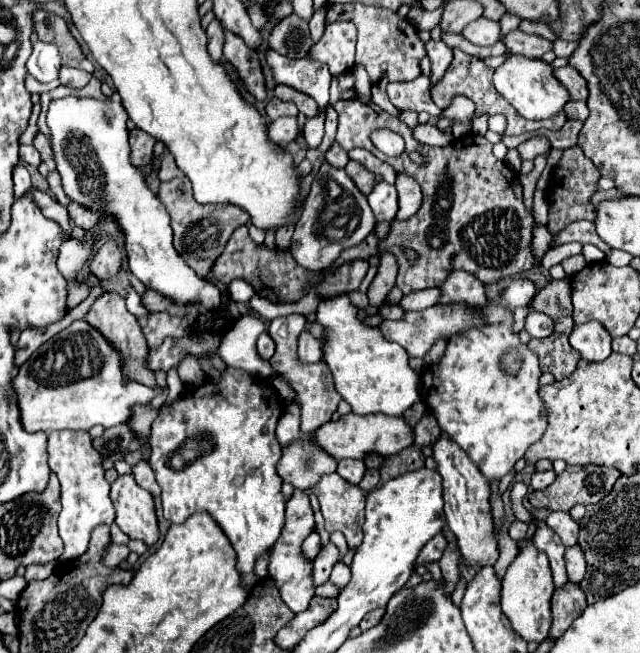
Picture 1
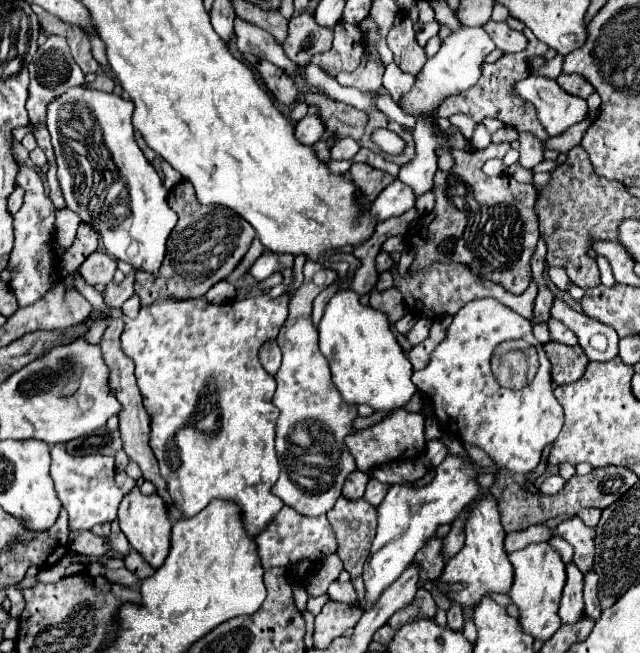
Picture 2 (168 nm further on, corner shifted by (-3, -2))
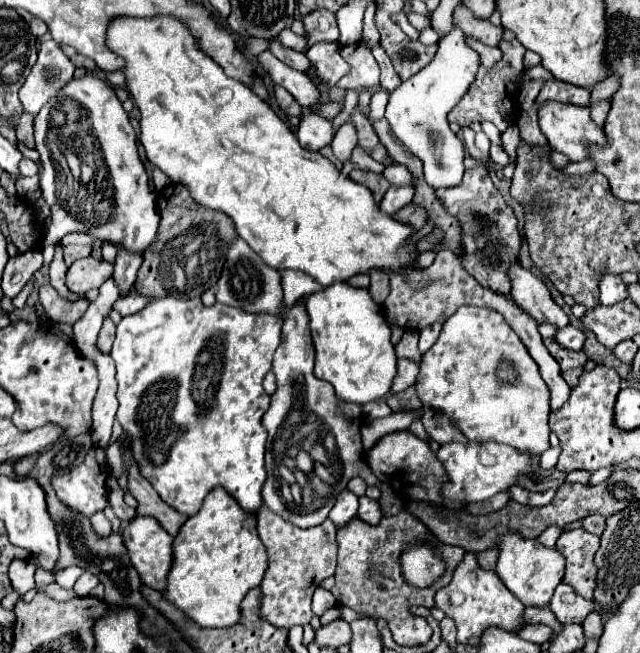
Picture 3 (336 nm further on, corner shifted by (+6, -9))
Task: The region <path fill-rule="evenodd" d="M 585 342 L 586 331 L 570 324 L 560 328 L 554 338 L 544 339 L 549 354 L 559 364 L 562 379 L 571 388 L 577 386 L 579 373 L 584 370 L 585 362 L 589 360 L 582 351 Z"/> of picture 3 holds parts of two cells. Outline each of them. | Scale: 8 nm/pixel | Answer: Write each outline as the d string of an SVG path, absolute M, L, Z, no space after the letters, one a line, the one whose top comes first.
M568 325L560 328L554 337L565 349L570 349L570 351L581 351L586 342L586 331L578 329L573 325Z
M555 338L544 339L549 354L557 361L561 370L562 379L565 379L569 387L574 388L578 384L578 376L584 370L585 362L589 360L586 353L570 351L557 343Z

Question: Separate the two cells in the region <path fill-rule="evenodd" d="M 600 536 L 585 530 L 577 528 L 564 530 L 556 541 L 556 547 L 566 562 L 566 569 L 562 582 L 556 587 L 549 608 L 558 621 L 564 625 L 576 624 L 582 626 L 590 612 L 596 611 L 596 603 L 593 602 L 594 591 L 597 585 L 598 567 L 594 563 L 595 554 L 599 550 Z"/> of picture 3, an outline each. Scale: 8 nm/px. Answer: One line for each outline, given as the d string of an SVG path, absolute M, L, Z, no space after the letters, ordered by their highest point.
M577 528L564 530L556 541L556 547L566 562L562 582L571 585L583 599L593 600L597 585L598 567L594 563L599 550L600 536Z
M561 582L554 591L549 608L563 626L582 626L590 612L596 611L597 606L593 600L583 599L578 595L571 585Z

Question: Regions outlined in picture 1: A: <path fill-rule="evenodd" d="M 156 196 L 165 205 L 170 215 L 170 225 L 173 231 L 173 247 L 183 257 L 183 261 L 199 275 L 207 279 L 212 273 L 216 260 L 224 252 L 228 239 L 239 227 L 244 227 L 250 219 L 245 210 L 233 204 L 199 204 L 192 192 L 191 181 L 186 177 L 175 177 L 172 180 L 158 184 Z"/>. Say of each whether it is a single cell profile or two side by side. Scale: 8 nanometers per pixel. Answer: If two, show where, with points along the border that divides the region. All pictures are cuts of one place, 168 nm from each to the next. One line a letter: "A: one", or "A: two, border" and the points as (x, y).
A: one

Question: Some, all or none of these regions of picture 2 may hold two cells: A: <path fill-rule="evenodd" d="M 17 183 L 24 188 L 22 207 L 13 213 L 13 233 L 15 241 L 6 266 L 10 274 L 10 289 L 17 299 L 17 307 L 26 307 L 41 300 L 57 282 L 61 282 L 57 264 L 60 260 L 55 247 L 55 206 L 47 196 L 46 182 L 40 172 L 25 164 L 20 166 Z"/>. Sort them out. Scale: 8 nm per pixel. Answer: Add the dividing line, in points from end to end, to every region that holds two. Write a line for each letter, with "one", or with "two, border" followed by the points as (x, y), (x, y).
A: one

